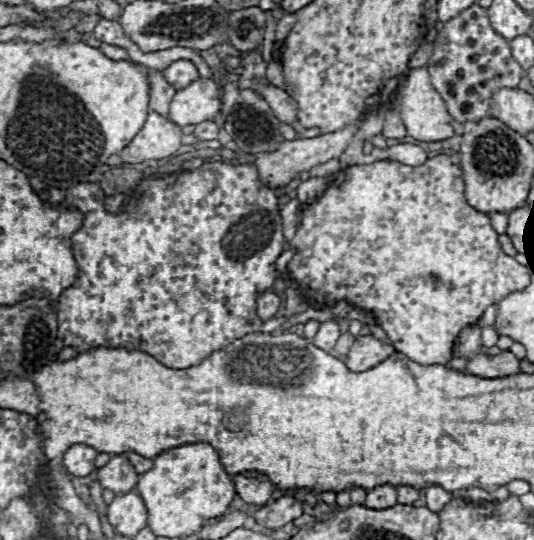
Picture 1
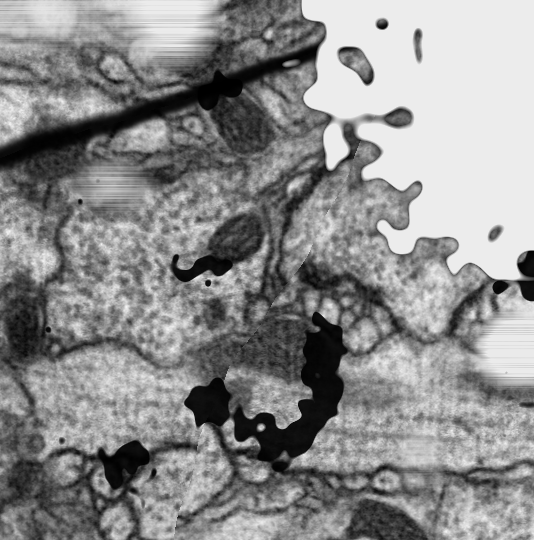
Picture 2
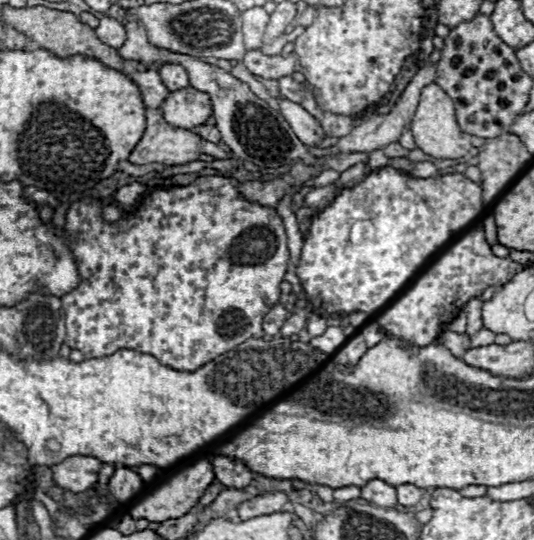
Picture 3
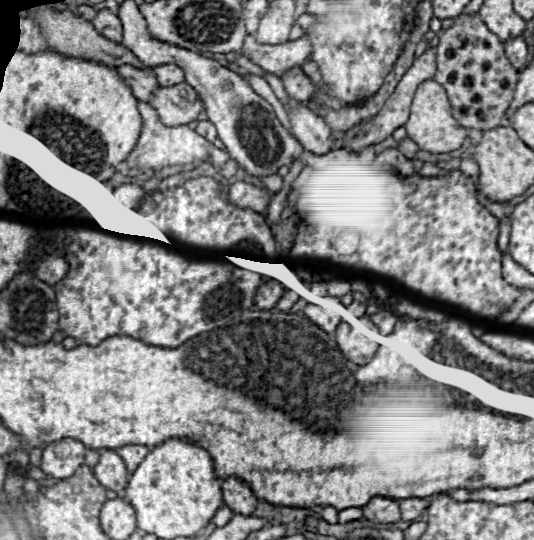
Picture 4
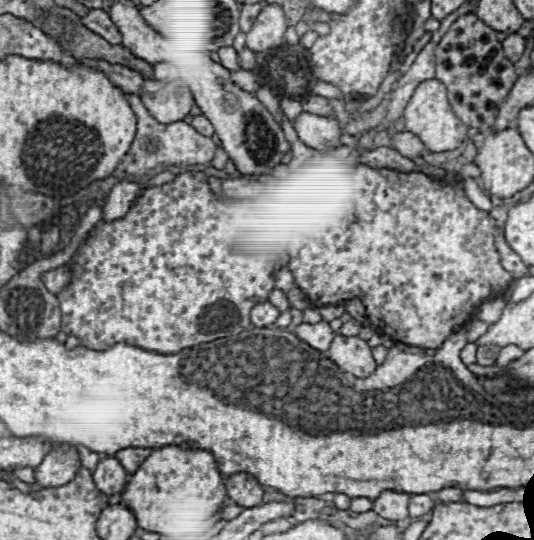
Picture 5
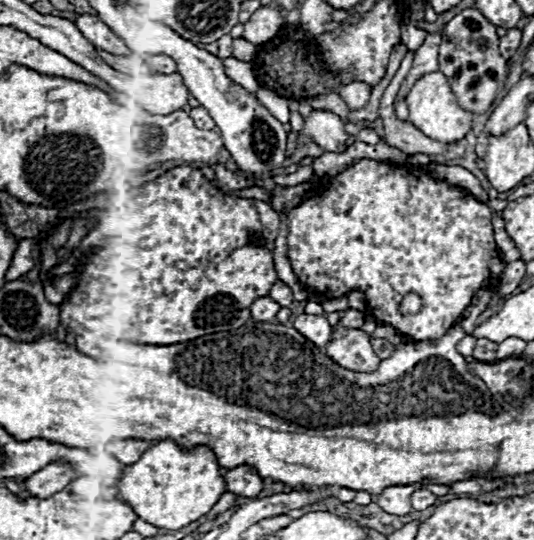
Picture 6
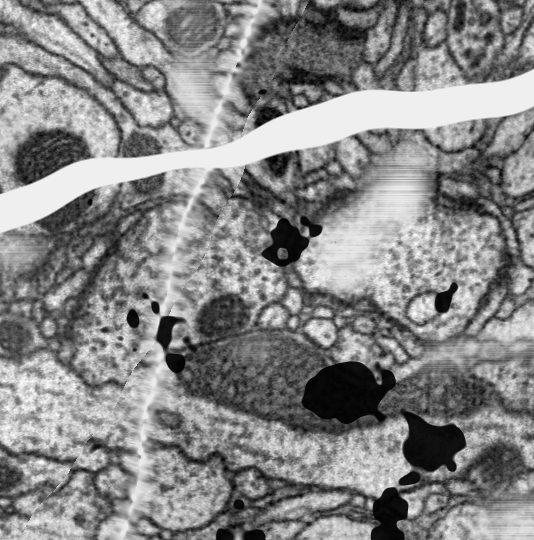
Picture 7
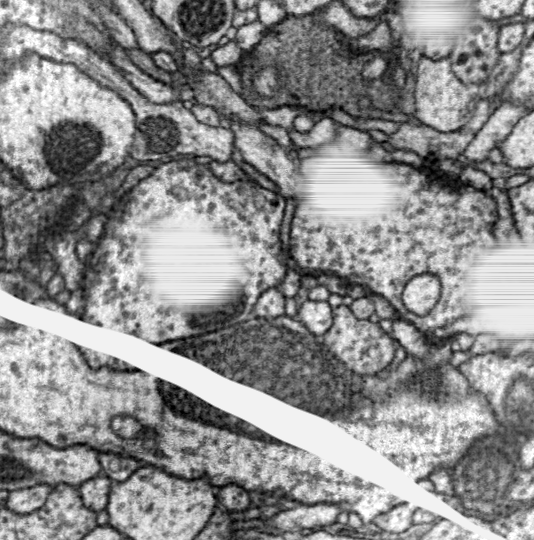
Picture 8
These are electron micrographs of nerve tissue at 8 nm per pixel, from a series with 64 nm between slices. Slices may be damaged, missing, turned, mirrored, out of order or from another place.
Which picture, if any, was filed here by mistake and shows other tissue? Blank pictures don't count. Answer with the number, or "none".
none

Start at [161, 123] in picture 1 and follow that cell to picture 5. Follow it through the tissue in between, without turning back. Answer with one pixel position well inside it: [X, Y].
[157, 144]

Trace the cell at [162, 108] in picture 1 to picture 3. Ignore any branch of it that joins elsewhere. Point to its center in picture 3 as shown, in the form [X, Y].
[153, 93]

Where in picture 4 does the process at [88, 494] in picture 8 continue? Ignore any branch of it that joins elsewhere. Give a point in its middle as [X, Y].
[111, 472]

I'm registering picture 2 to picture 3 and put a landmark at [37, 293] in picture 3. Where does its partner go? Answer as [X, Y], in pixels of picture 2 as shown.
[17, 280]

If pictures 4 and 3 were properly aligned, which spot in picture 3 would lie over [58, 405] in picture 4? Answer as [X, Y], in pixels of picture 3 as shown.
[67, 418]

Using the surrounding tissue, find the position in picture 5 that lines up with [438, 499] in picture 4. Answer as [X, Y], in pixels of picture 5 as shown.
[442, 497]

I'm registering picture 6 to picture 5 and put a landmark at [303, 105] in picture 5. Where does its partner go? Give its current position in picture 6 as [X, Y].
[304, 98]

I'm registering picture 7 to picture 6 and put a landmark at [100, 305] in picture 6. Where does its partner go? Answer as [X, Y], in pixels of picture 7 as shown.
[93, 330]

